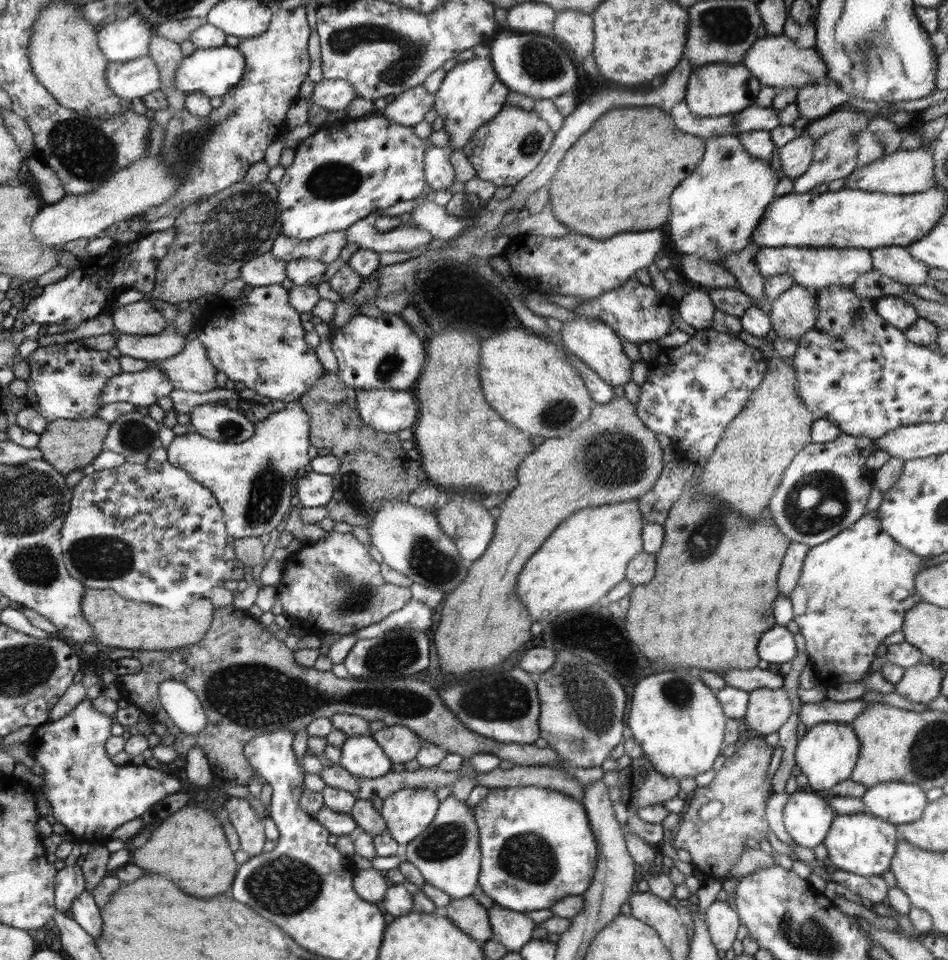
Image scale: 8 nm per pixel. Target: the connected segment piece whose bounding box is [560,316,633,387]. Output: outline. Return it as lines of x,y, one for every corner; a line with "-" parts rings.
576,317
563,322
560,330
561,342
576,358
594,370
608,384
623,386
629,382
632,375
633,362
624,353
619,336
605,322
590,317

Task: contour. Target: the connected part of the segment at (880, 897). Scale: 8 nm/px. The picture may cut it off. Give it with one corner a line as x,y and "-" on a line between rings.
842,869
834,870
834,873
831,874
833,878
832,882
842,884
842,886
846,886
852,892
868,898
874,906
878,903
884,903
884,900
886,900
889,888
881,875
863,877

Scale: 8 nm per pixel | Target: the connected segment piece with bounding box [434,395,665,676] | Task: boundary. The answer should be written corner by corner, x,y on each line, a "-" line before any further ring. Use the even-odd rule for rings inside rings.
614,395
607,403
597,403
592,406
592,412
589,417
581,422
581,425
565,436
558,438
547,438
538,440
536,449
532,454
529,454
524,460
518,465
516,471
516,478
518,484
509,491
504,504
498,506
498,508
492,508
494,518
496,518
496,532
494,533
493,540
490,541
489,548
482,554
477,561
471,563
469,568
469,574
464,581
457,586
450,594
446,594
444,600
441,602
440,610
440,621
436,623
434,631
434,646
436,648
436,654
440,659
440,666
444,674
448,676
462,676
466,672
480,672
480,670
496,670
500,668
500,664
518,648
522,648
528,640
530,640
530,626
532,626
532,618
526,610
526,606
520,602
520,598
516,596
516,586
518,586
518,574
524,570
524,566
528,562
528,558
533,556
534,553
538,552
542,544
545,544
546,538
549,538
556,530
556,526
560,525
560,522
564,522
570,514
582,510
582,508
588,508
590,506
602,506
606,502
622,503
628,502
628,500
638,500
641,494
648,492
658,477
661,475
662,469
664,468
665,462
662,459
663,449
658,444
656,433
652,432
636,414
635,405
630,403
626,397
618,397

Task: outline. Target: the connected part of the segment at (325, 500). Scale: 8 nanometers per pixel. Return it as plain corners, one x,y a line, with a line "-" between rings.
310,471
310,474
298,481
297,495
303,507
326,507
334,500
335,489
332,475

